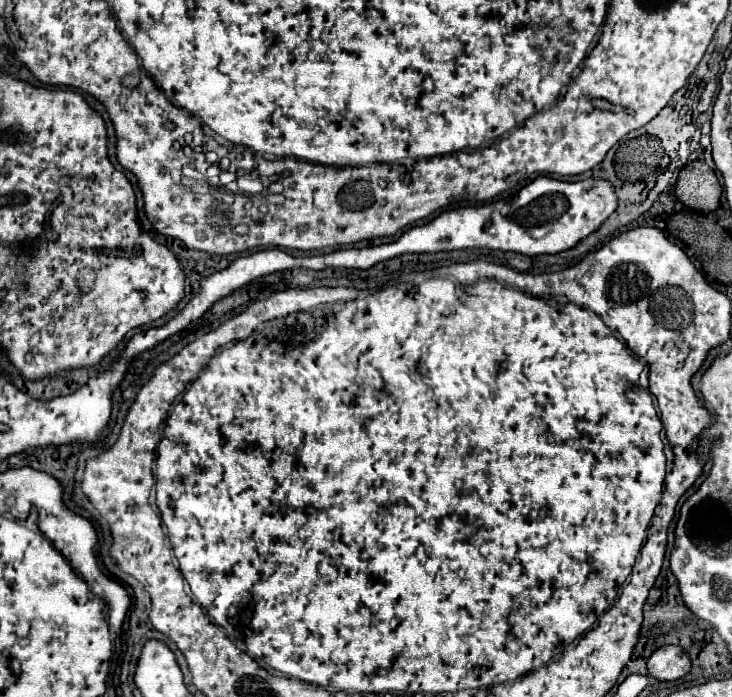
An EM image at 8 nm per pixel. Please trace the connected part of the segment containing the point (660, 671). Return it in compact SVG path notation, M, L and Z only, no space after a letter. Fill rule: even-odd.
M667 645L647 659L647 669L649 675L659 681L675 681L691 671L691 661L681 647Z

